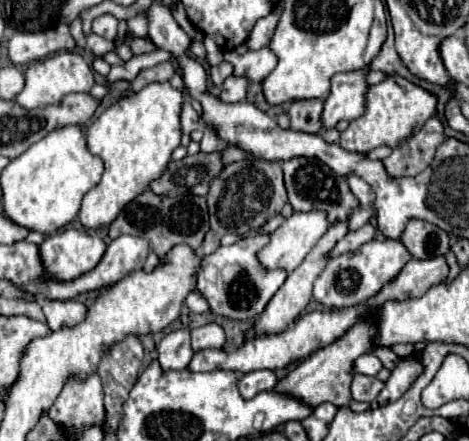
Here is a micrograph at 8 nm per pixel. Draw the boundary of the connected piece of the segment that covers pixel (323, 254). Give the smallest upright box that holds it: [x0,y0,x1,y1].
[255,221,349,333]

